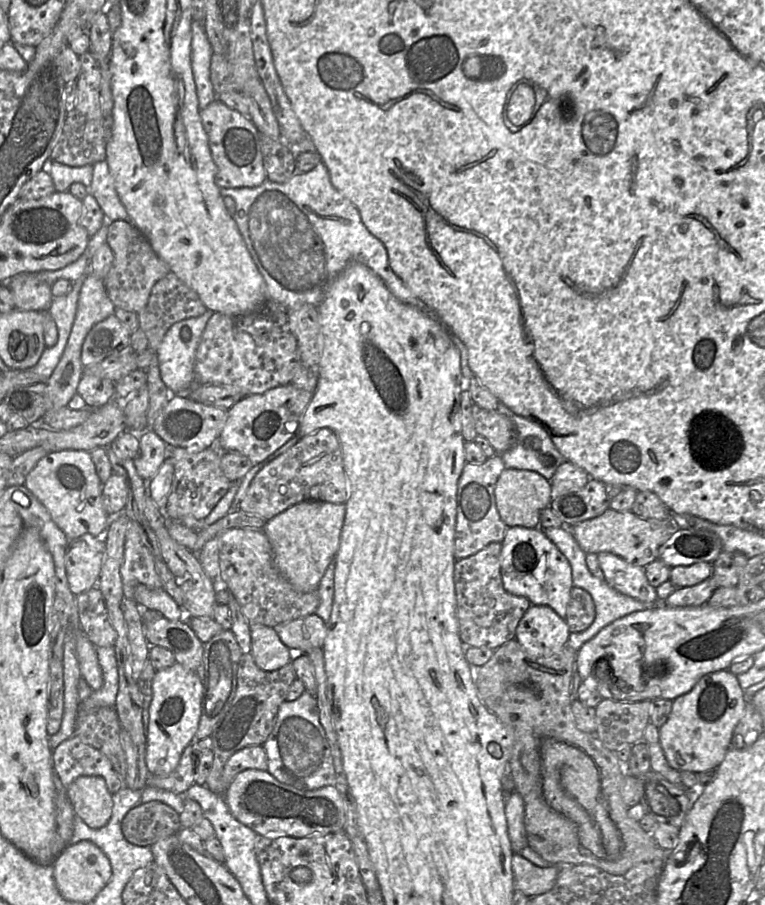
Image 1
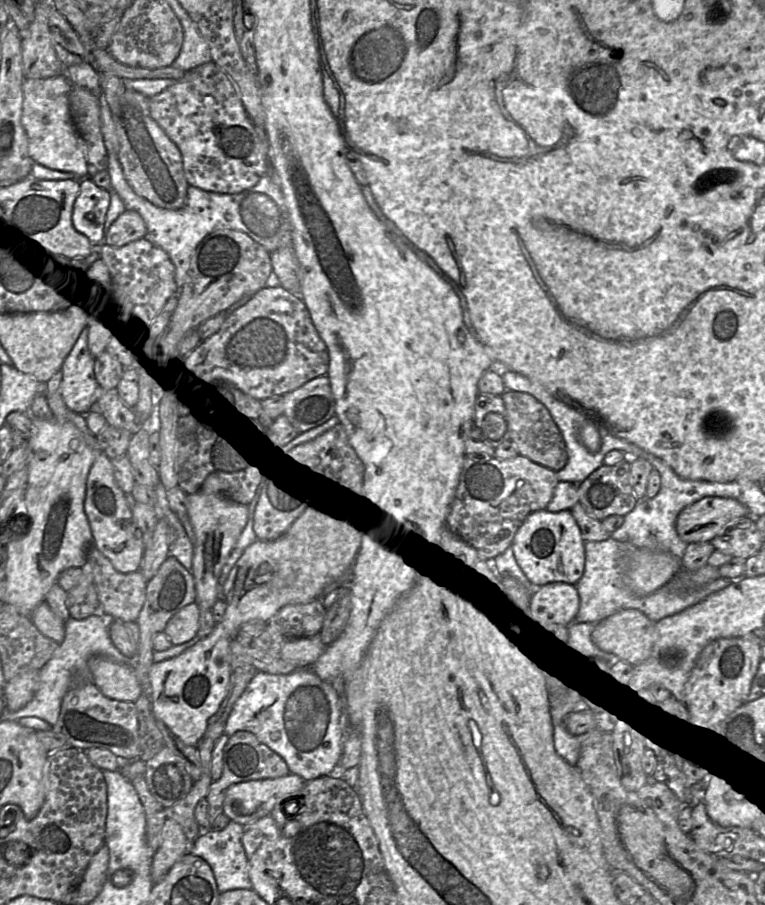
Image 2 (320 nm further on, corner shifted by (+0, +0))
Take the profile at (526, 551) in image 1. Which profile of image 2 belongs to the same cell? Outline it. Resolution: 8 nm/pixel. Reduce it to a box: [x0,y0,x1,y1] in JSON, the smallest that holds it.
[511,510,585,587]

